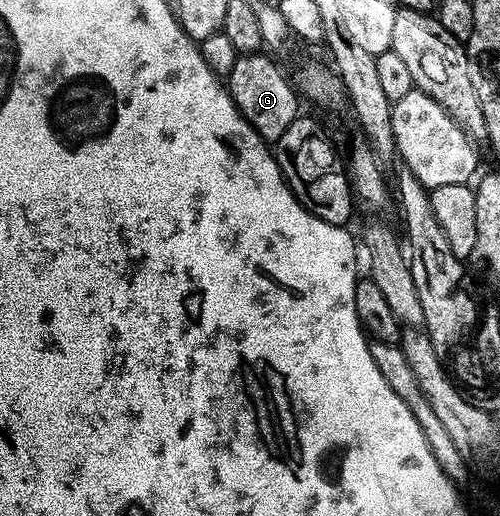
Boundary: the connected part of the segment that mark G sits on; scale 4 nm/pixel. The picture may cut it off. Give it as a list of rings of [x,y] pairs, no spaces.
[[[266,53],[240,54],[233,64],[233,72],[229,72],[225,85],[231,94],[232,100],[237,104],[241,116],[249,120],[252,128],[258,132],[268,144],[273,144],[293,124],[293,120],[300,117],[300,95],[296,87],[283,75],[283,70]]]

